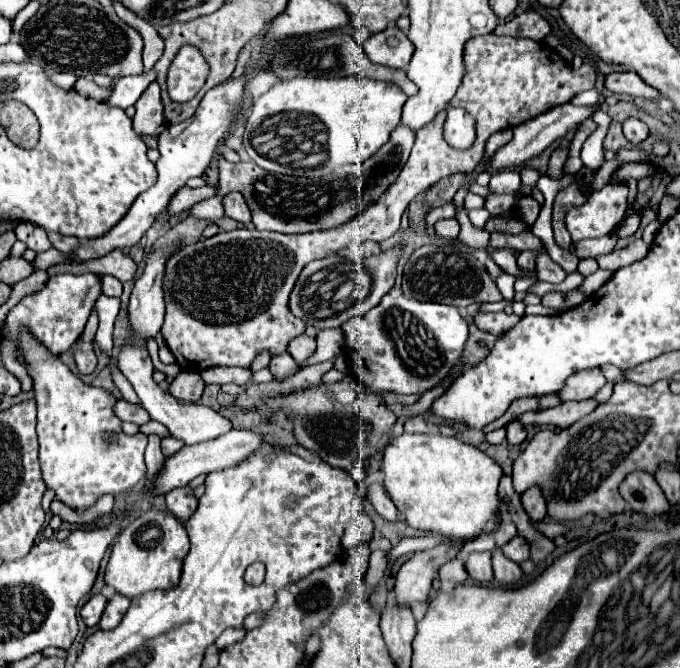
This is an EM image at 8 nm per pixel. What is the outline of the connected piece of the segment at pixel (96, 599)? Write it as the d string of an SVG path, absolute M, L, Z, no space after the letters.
M94 594L94 596L82 606L80 616L82 616L82 620L84 620L84 624L86 624L88 628L92 628L92 626L96 626L96 624L100 622L100 616L102 616L102 612L104 612L104 606L106 606L106 598L104 598L102 594Z

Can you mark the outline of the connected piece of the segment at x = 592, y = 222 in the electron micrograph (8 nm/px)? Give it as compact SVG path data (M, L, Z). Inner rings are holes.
M618 181L590 192L588 200L582 206L572 208L564 218L572 242L612 234L614 226L624 220L628 193L627 185Z

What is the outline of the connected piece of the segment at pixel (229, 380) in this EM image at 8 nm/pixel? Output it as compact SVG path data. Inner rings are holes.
M210 368L210 370L204 370L202 374L202 380L206 384L246 384L246 380L250 380L250 370L244 368Z

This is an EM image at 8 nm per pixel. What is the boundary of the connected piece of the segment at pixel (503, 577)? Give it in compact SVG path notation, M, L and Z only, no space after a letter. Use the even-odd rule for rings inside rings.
M494 550L492 552L492 570L494 570L494 578L496 582L500 582L502 586L510 586L516 584L522 578L522 570L516 562L504 558L502 550Z

